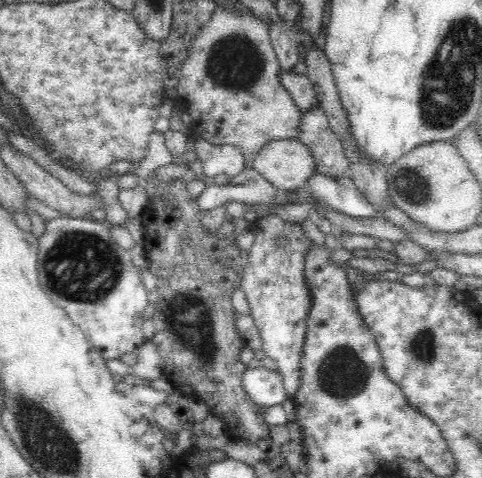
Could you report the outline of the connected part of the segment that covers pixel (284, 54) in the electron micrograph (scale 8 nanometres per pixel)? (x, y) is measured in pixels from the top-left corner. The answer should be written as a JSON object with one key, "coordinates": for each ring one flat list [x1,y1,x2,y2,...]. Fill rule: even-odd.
{"coordinates":[[281,16,277,20,265,20,264,22,269,27,269,38,276,52,280,69,283,71,296,69,299,57,302,55,296,29]]}

